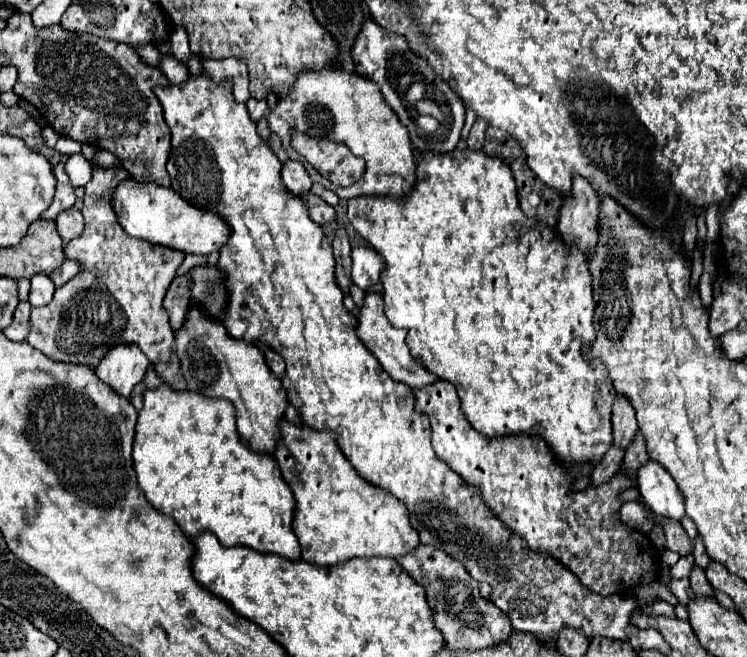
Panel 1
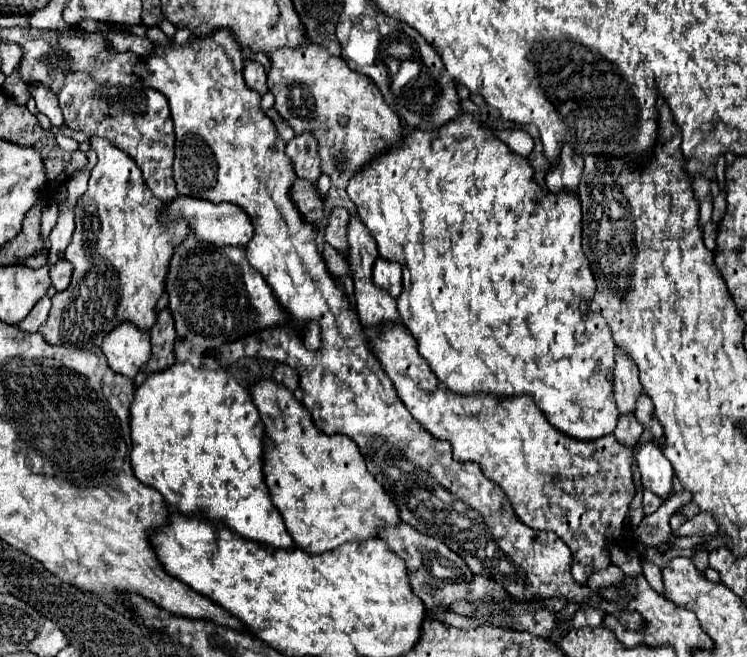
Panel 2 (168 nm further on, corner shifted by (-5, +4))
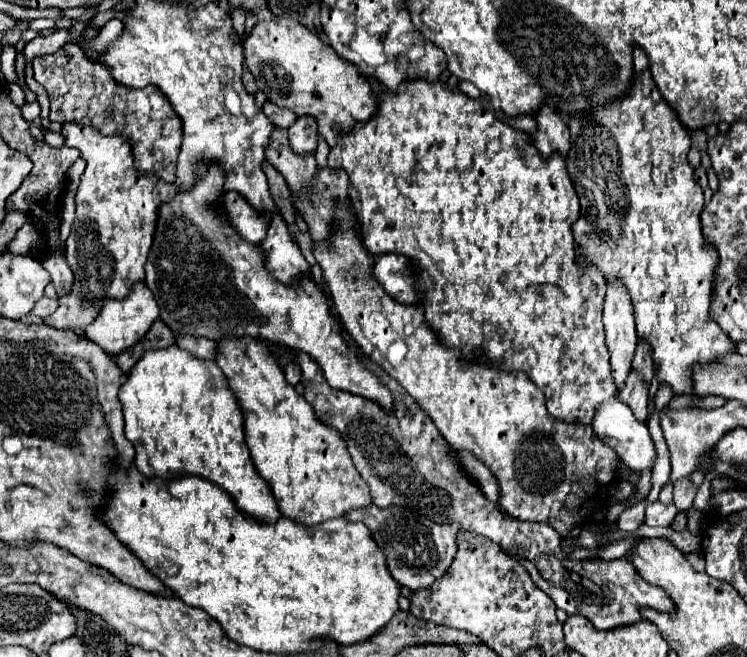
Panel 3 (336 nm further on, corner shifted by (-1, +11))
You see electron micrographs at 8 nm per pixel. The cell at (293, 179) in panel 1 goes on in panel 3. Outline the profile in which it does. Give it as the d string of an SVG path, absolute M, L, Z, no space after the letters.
M300 116L290 128L288 128L288 136L290 136L290 146L296 154L304 154L304 152L312 152L316 148L316 120L310 116Z

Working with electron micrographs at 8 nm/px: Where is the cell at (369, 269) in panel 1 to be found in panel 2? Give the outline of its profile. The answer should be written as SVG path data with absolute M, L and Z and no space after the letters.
M378 257L372 269L372 283L388 291L392 297L398 297L402 291L402 267L398 263Z

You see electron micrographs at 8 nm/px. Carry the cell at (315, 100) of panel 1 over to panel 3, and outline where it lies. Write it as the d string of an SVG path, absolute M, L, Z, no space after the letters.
M284 16L260 20L252 28L252 32L240 40L240 46L244 52L244 66L252 72L258 88L268 96L268 100L282 108L290 108L298 116L312 116L318 124L318 134L322 134L330 146L334 146L336 136L348 132L356 124L356 120L368 120L374 116L378 100L368 80L358 72L354 64L340 60L330 44L324 44L308 28L296 24L296 20L284 20Z

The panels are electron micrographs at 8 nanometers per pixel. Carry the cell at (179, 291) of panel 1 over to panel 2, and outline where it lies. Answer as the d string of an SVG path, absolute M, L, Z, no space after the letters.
M162 309L158 313L158 321L150 331L150 339L152 339L152 357L142 367L142 371L134 377L134 385L142 385L142 381L146 381L152 373L164 371L176 363L172 353L176 331L174 331L172 313L168 309Z

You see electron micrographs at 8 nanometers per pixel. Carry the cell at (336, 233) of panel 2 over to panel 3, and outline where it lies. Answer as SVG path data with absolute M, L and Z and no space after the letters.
M276 128L276 136L272 136L266 160L282 172L292 192L300 192L302 188L306 188L308 180L316 176L314 154L296 156L288 144L288 134L284 128Z

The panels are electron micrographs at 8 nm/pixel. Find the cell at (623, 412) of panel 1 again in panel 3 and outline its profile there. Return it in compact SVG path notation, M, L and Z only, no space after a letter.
M608 284L604 300L606 346L610 350L612 374L618 388L624 388L632 356L636 350L636 324L632 320L632 300L624 292L624 284Z

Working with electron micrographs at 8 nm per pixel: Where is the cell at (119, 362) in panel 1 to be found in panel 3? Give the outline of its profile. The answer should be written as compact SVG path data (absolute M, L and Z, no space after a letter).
M140 282L132 286L132 292L124 300L104 300L104 308L96 316L94 324L86 328L86 338L94 340L94 344L98 344L104 352L116 356L118 352L134 346L140 340L140 336L148 332L148 328L156 318L158 318L158 304L148 286Z

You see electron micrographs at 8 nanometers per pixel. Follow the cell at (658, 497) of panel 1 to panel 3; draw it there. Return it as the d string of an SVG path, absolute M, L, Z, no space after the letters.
M612 396L612 400L606 400L604 404L596 406L596 412L594 412L594 418L592 418L592 428L594 428L596 436L600 436L600 440L604 444L614 448L616 454L620 456L620 460L626 466L630 466L632 470L642 472L642 470L654 466L656 448L654 448L654 442L650 438L650 432L648 432L646 424L638 422L634 418L632 410L628 406L624 406L624 402L618 396Z

